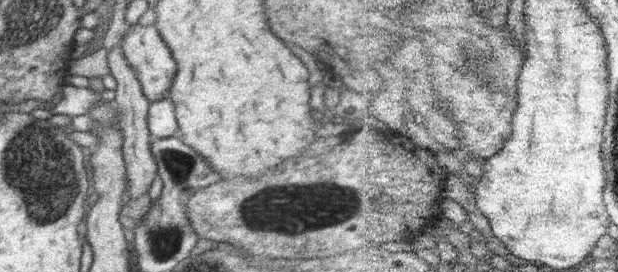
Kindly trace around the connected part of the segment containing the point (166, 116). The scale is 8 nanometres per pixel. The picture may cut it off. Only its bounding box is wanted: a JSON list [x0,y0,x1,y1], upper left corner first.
[147,98,178,139]

